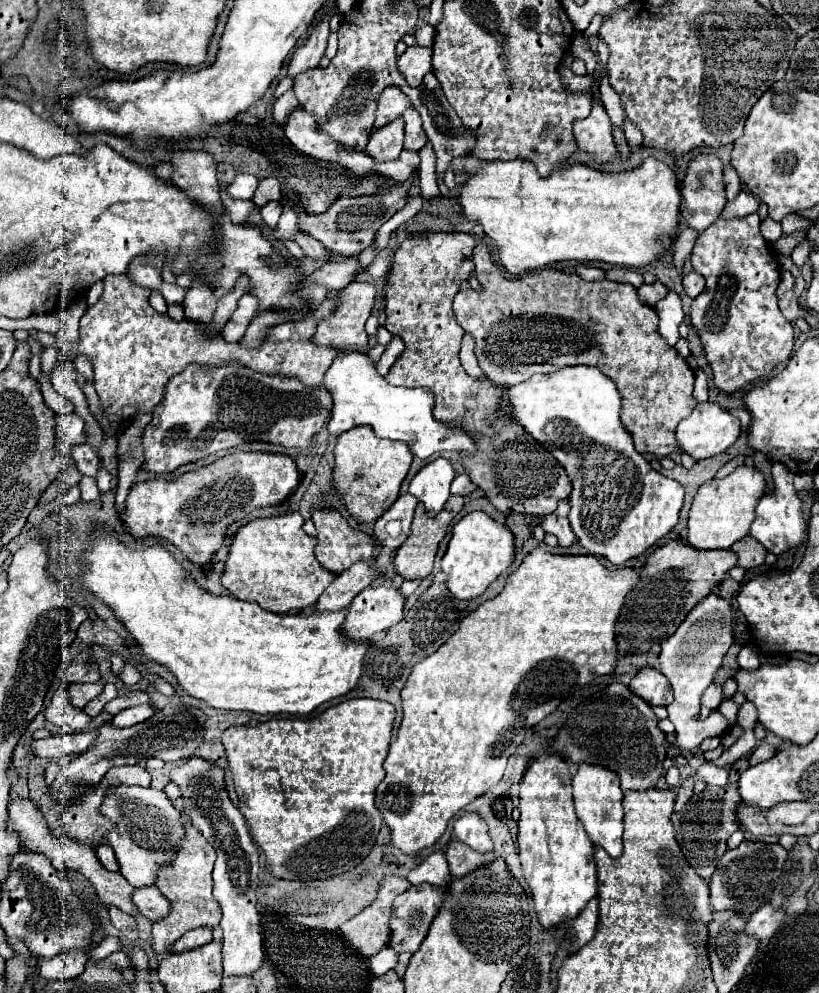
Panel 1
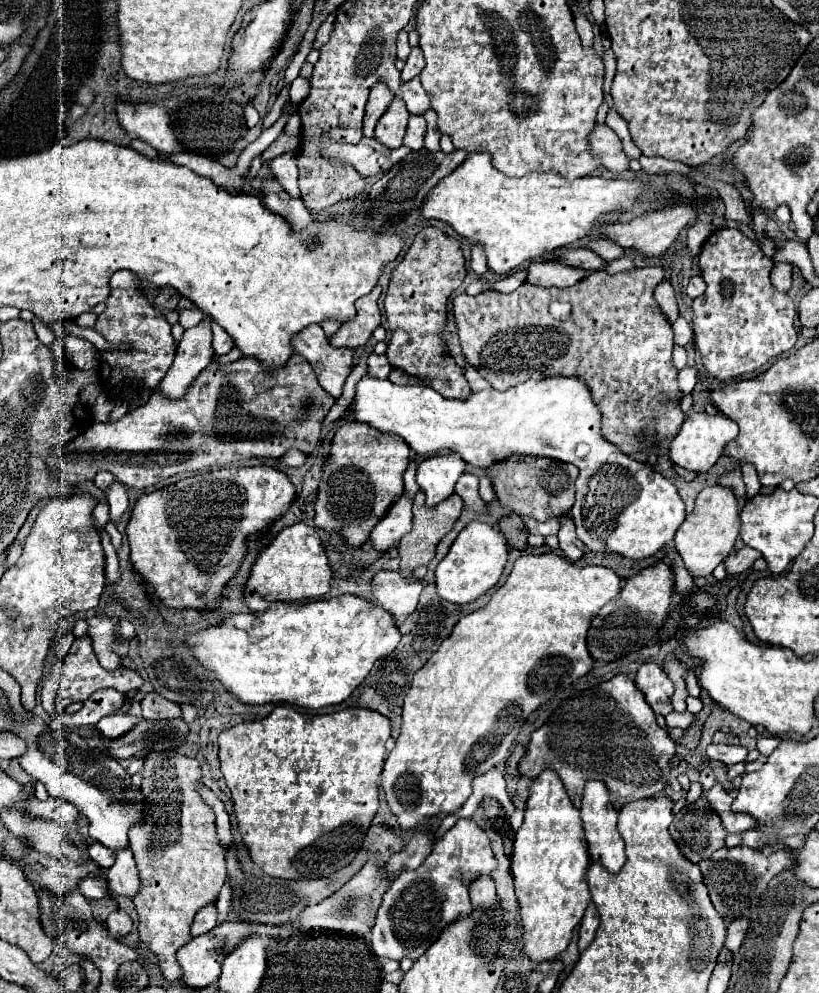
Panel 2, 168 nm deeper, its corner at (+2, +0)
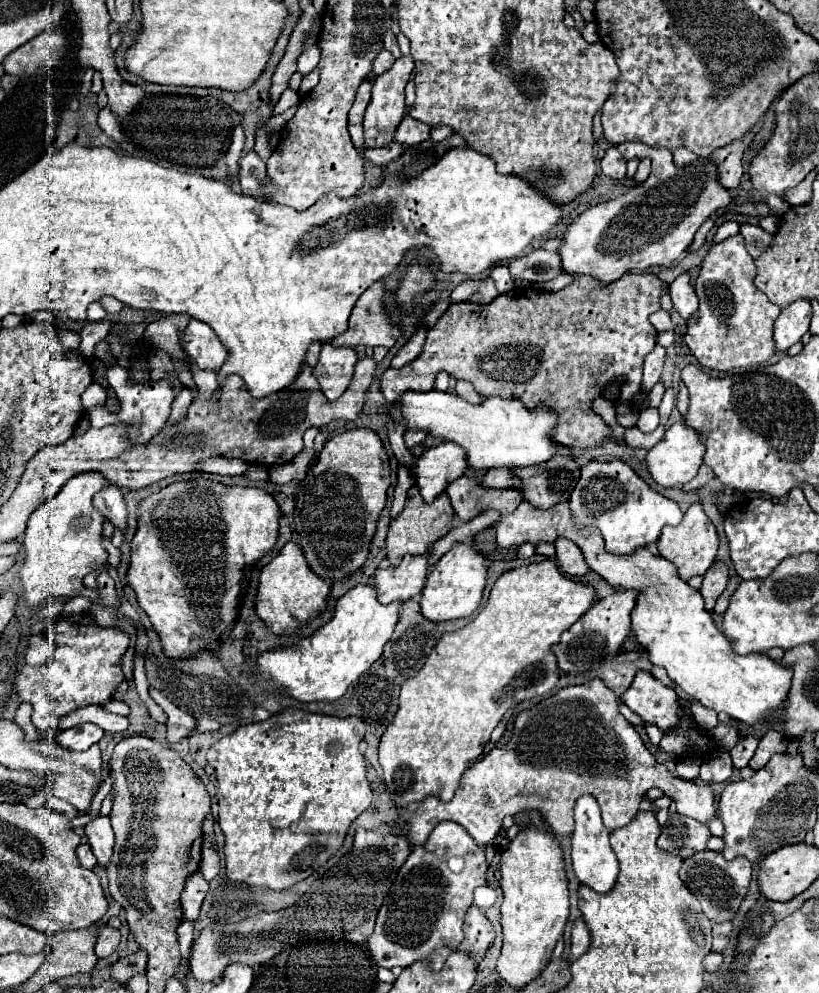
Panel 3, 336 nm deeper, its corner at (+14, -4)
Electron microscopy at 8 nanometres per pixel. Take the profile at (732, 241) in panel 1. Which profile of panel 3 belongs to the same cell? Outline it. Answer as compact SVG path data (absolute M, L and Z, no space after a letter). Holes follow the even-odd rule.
M741 234L711 246L703 258L701 274L695 284L699 314L691 316L685 334L685 342L701 366L729 372L733 368L759 366L775 354L773 322L781 308L771 304L767 296L757 290L753 276L753 258L745 250Z

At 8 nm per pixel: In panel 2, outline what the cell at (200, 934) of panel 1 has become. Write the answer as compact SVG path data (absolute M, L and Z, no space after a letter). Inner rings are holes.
M207 906L203 910L199 910L199 914L195 916L193 924L191 924L191 936L201 936L211 932L217 926L217 908L215 906Z

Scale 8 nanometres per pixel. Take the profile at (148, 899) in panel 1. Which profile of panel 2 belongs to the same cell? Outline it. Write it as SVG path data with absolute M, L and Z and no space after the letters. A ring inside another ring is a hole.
M131 850L117 852L115 864L107 870L107 880L109 880L111 892L115 892L117 896L133 898L133 894L137 894L137 890L141 890L137 864L133 862Z

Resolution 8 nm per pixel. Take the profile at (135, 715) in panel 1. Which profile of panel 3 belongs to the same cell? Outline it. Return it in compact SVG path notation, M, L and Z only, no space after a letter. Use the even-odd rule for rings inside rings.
M79 724L79 726L73 726L69 730L63 730L55 740L53 744L55 746L61 746L63 750L73 750L73 752L81 752L81 750L87 750L91 744L99 742L103 738L103 730L97 726L97 724Z

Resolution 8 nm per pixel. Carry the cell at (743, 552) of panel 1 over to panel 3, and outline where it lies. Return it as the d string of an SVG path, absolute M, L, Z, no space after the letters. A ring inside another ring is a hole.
M713 562L713 566L705 572L703 584L699 588L703 600L705 600L705 610L713 610L715 600L721 596L729 580L729 568L721 562Z

